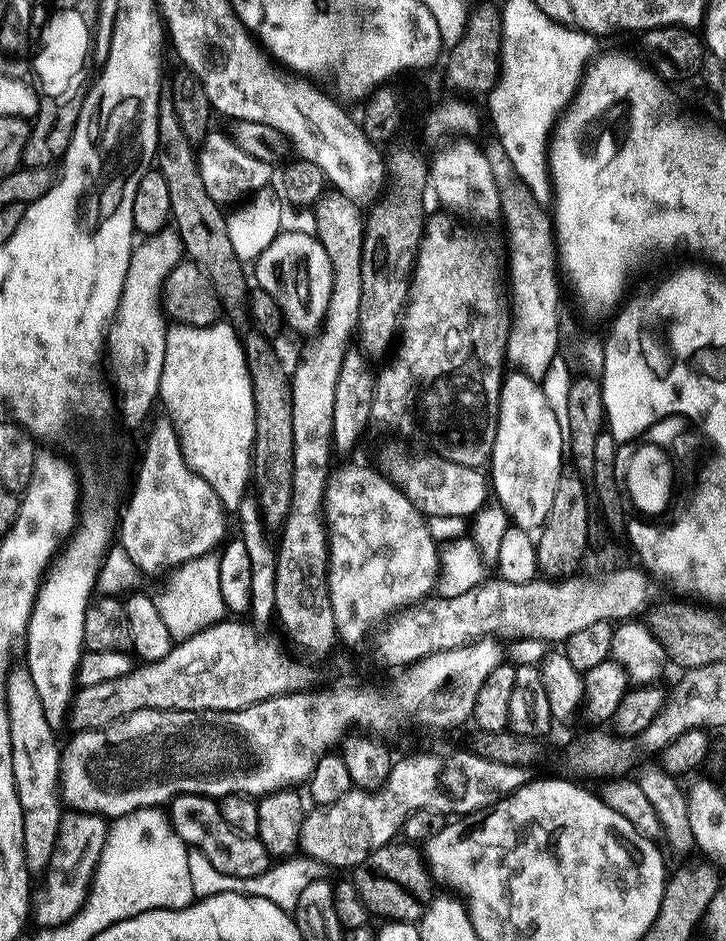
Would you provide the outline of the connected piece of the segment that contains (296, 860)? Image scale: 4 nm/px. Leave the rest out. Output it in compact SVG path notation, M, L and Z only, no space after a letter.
M189 848L188 861L190 862L190 892L193 897L203 898L223 892L237 892L243 896L261 896L274 902L274 906L278 906L283 912L289 914L295 913L302 890L306 890L310 882L321 879L325 875L324 870L326 871L326 864L323 861L311 860L309 856L303 854L281 859L254 878L234 878L230 874L222 874L222 870L214 870L206 854L202 854L197 848Z

